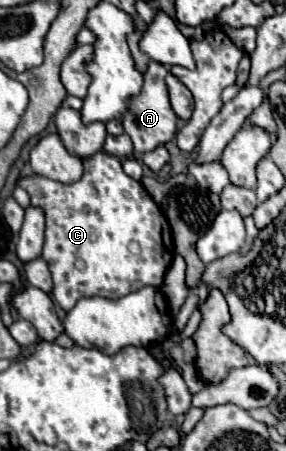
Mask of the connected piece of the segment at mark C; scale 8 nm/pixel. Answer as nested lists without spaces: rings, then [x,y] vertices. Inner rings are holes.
[[[100,150],[94,156],[84,158],[84,176],[72,184],[62,184],[38,174],[18,178],[16,184],[24,188],[30,194],[32,204],[42,208],[46,214],[44,260],[48,262],[54,280],[52,296],[62,310],[68,312],[74,308],[80,298],[106,296],[108,300],[118,300],[118,296],[126,296],[138,288],[160,286],[164,282],[164,274],[174,258],[174,242],[168,220],[144,186],[124,174],[122,162],[116,156]]]

